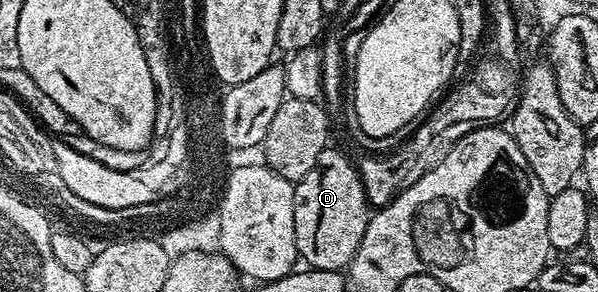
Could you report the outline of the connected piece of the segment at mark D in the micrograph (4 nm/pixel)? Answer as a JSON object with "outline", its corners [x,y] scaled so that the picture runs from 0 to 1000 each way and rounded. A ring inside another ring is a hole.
{"outline":[[[550,500],[530,541],[530,568],[492,634],[490,777],[495,791],[495,856],[515,921],[535,918],[545,932],[565,932],[585,908],[597,842],[610,801],[617,750],[614,668],[600,620],[592,558],[587,562]]]}

